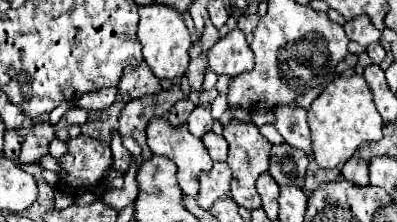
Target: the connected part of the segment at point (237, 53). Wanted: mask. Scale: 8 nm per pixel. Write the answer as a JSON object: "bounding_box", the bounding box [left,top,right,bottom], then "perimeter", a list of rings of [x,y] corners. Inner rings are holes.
{"bounding_box":[208,29,254,77],"perimeter":[[[234,29],[224,39],[220,39],[208,51],[208,63],[216,75],[236,77],[244,71],[250,71],[254,67],[254,59],[244,33],[240,29]]]}

